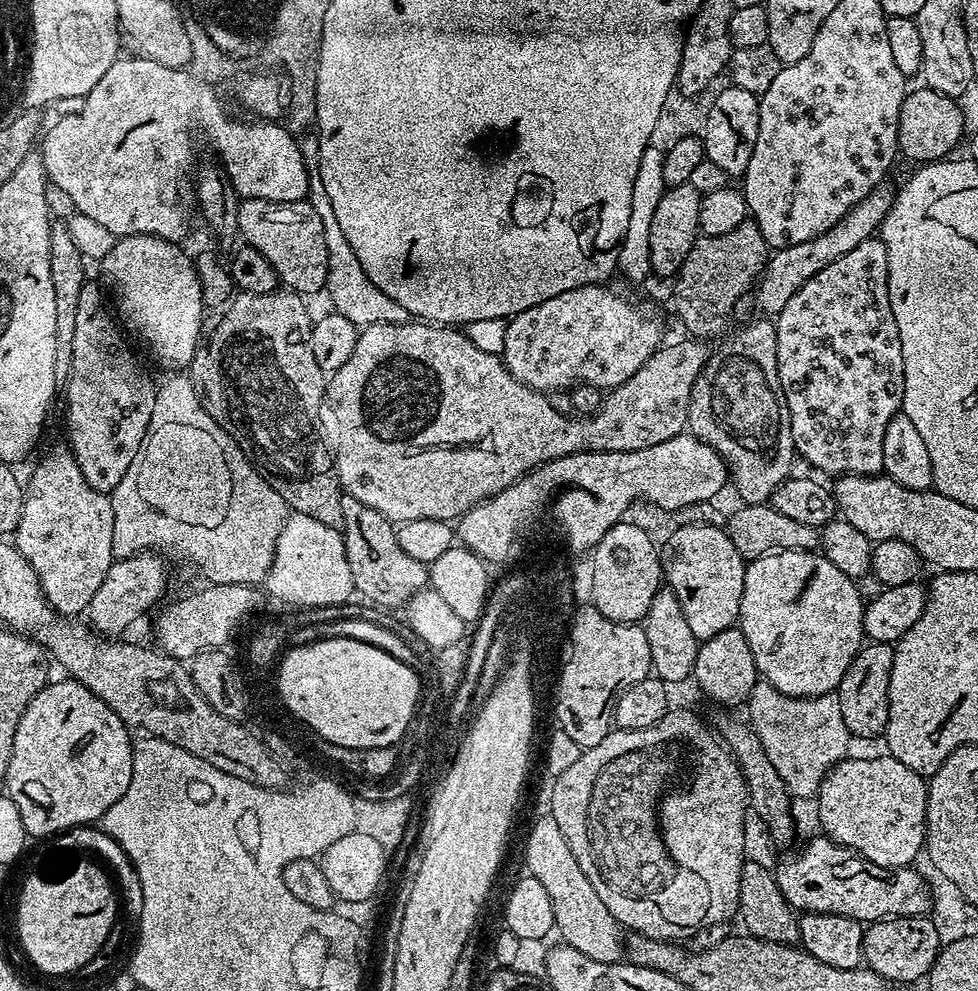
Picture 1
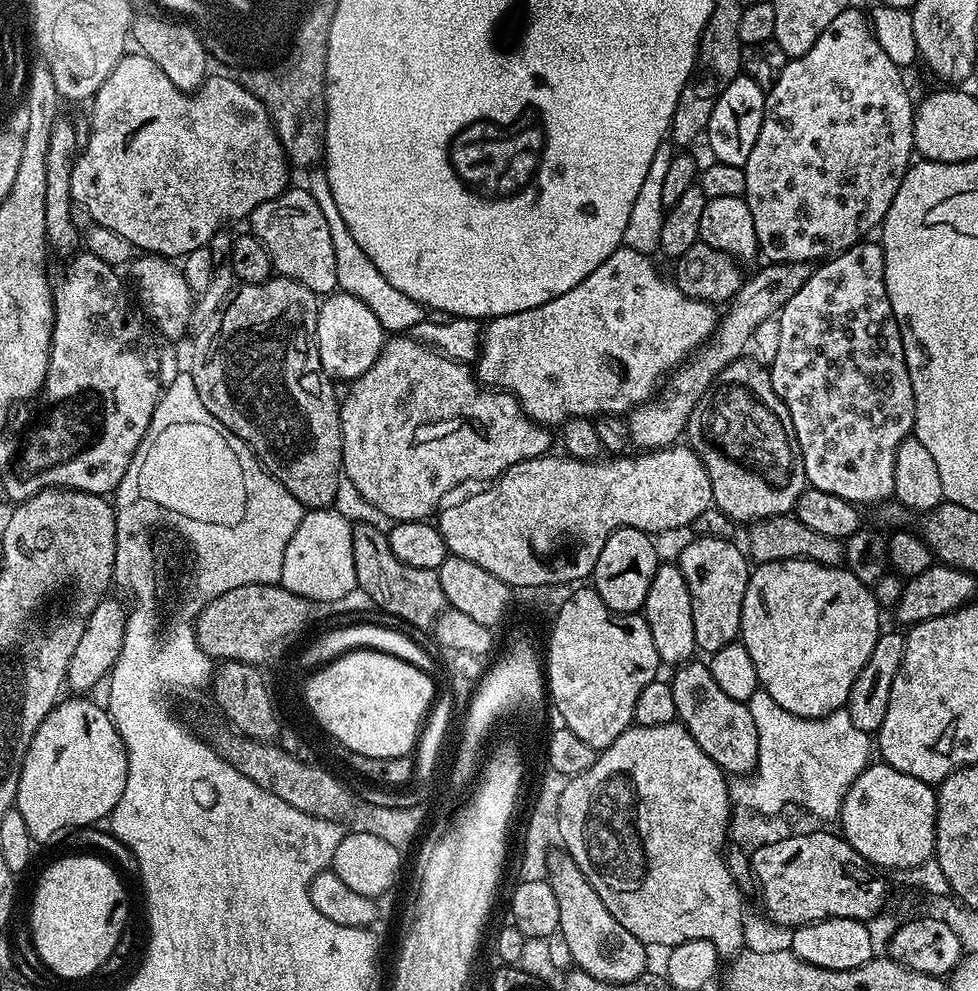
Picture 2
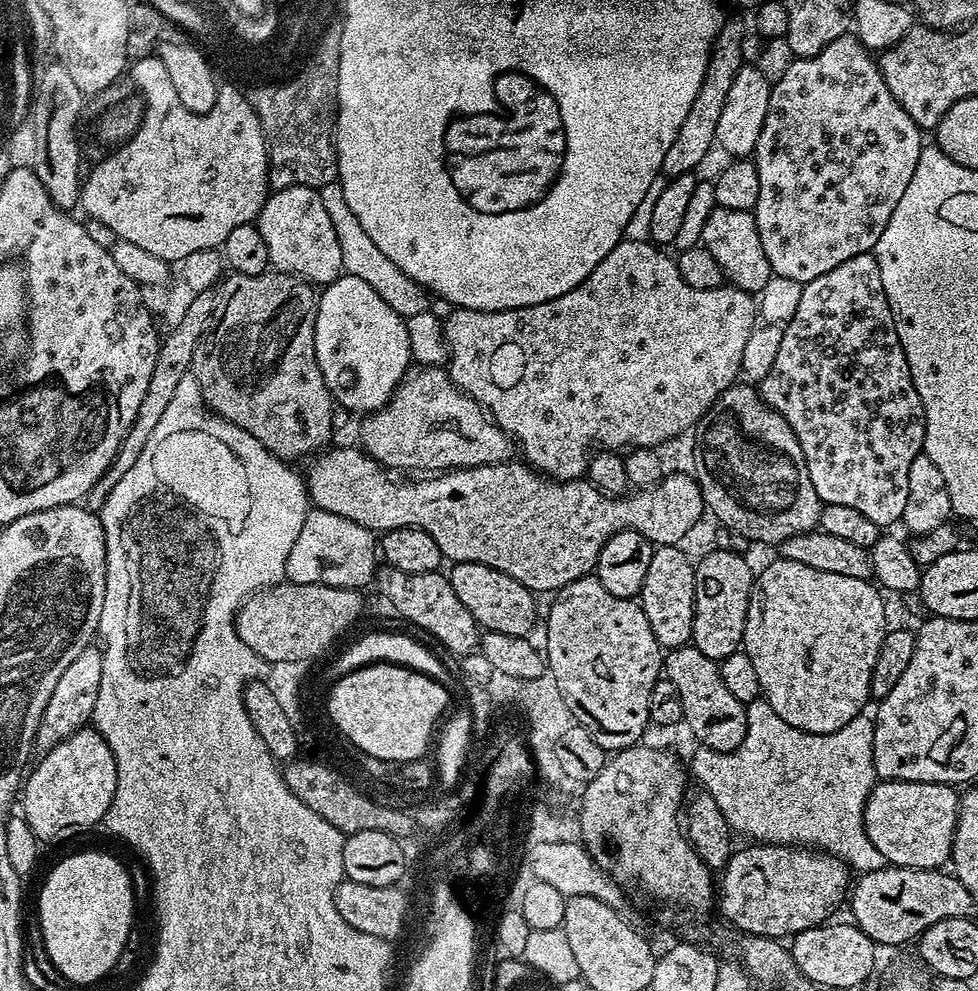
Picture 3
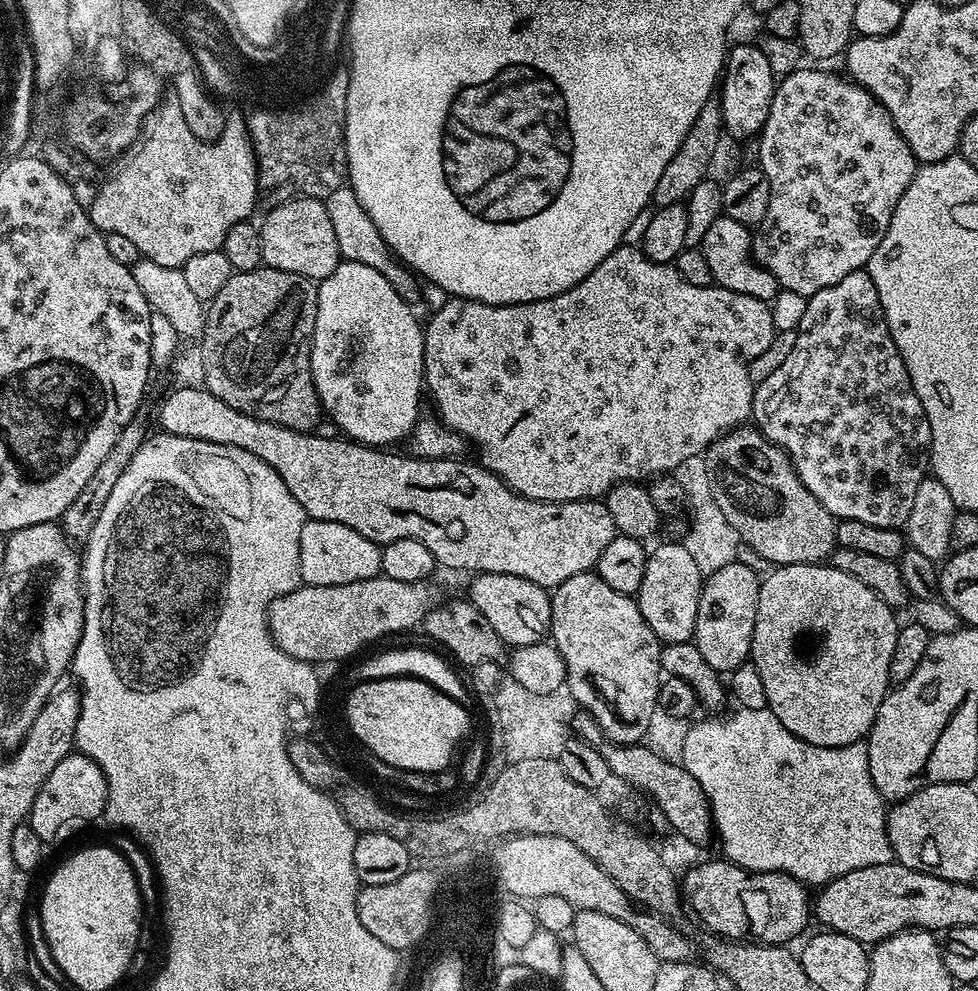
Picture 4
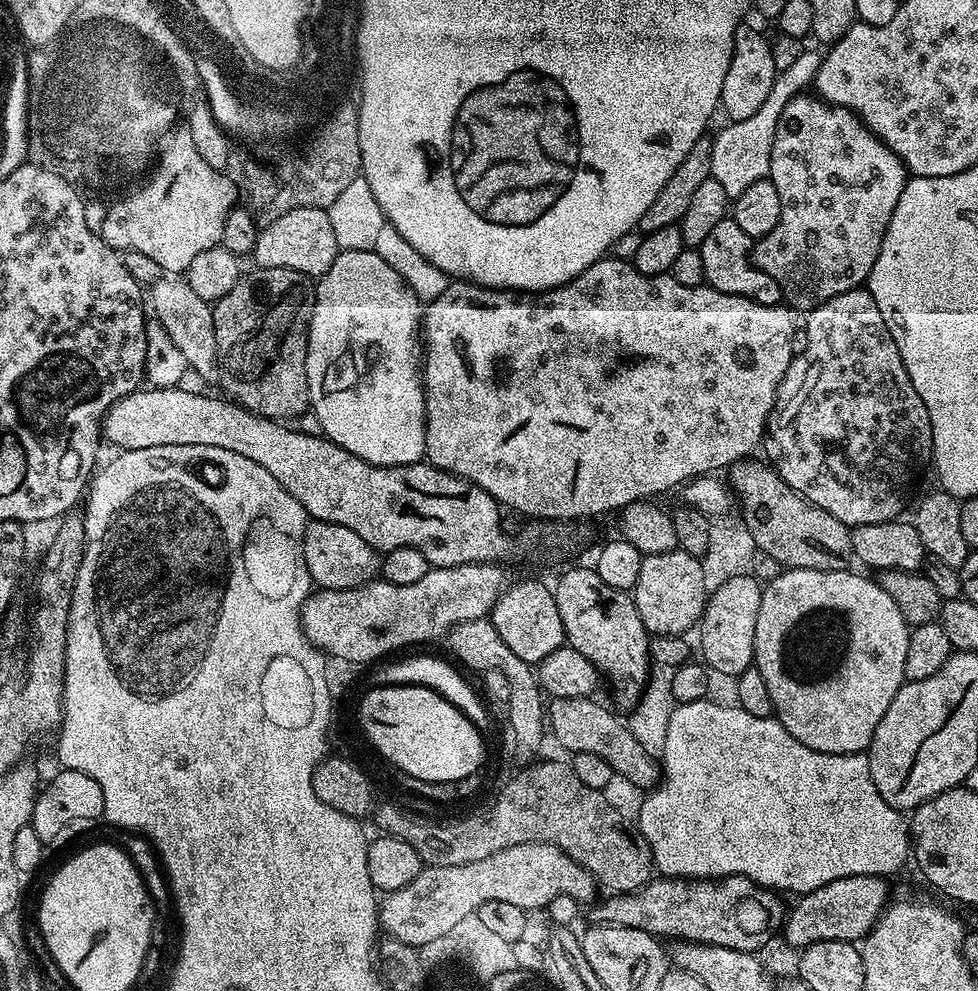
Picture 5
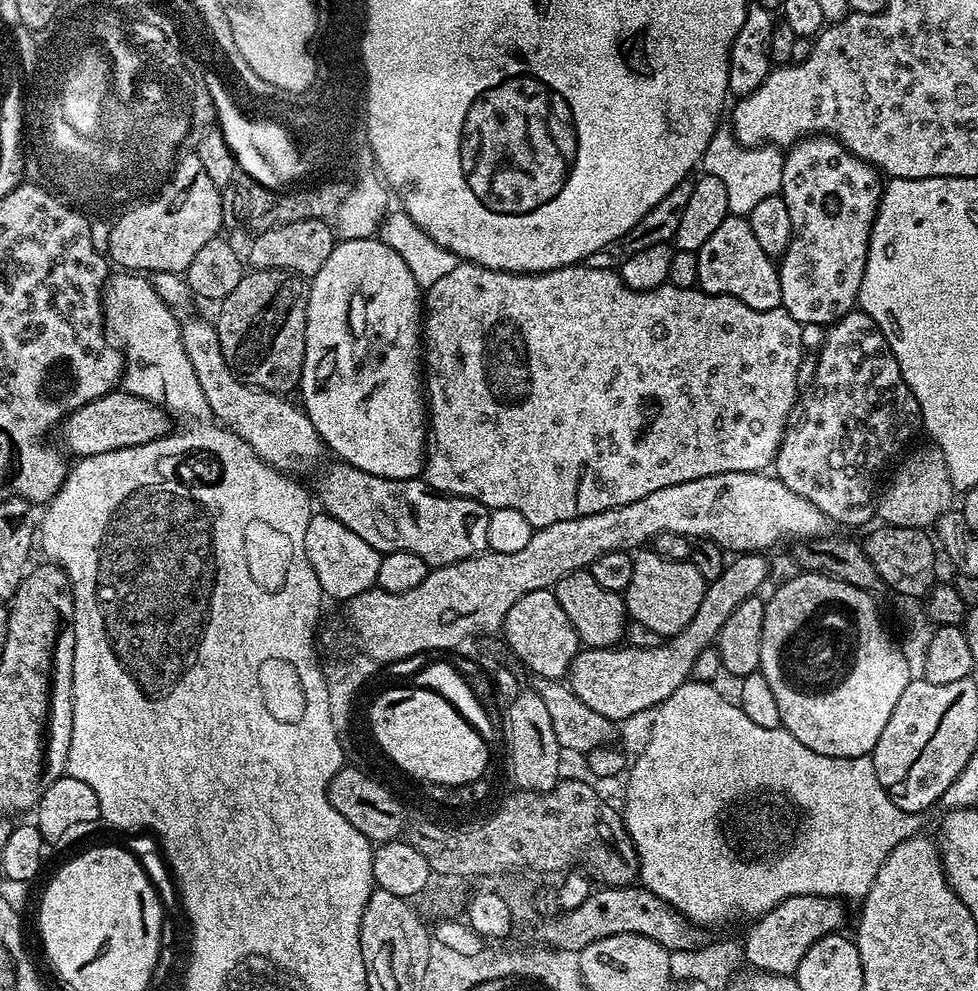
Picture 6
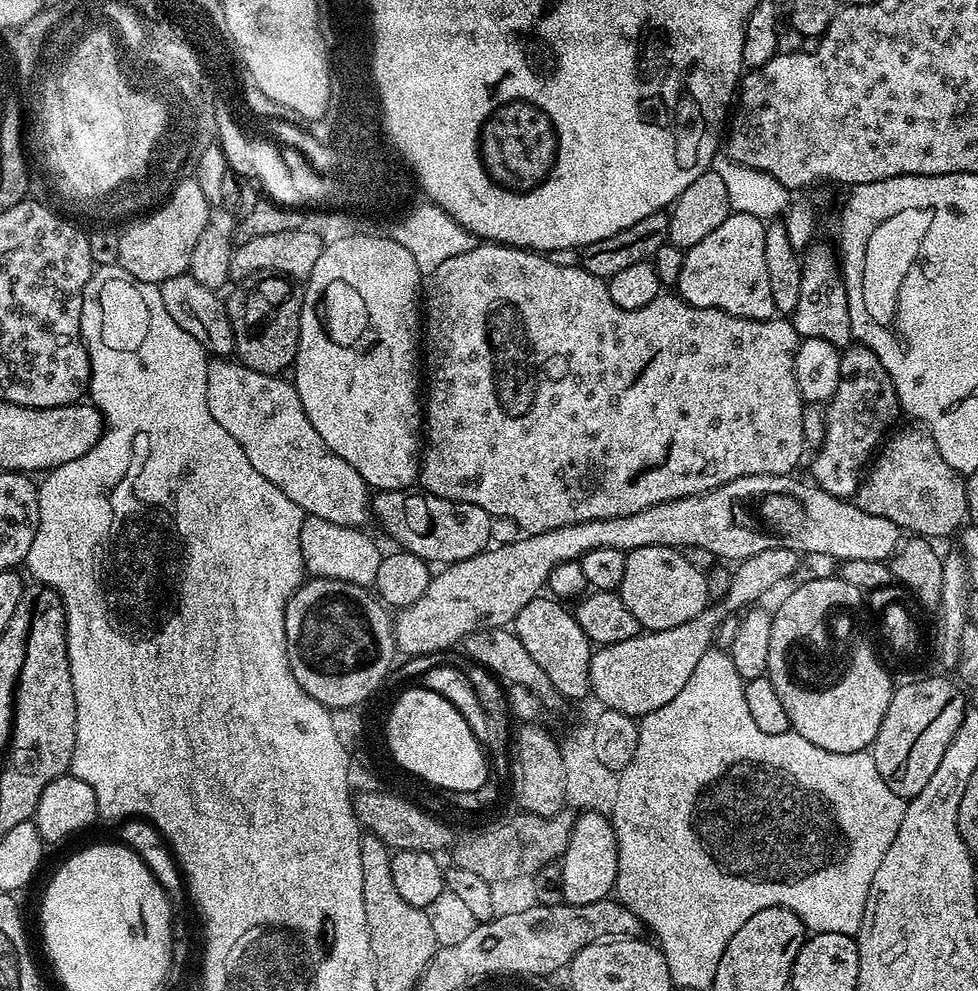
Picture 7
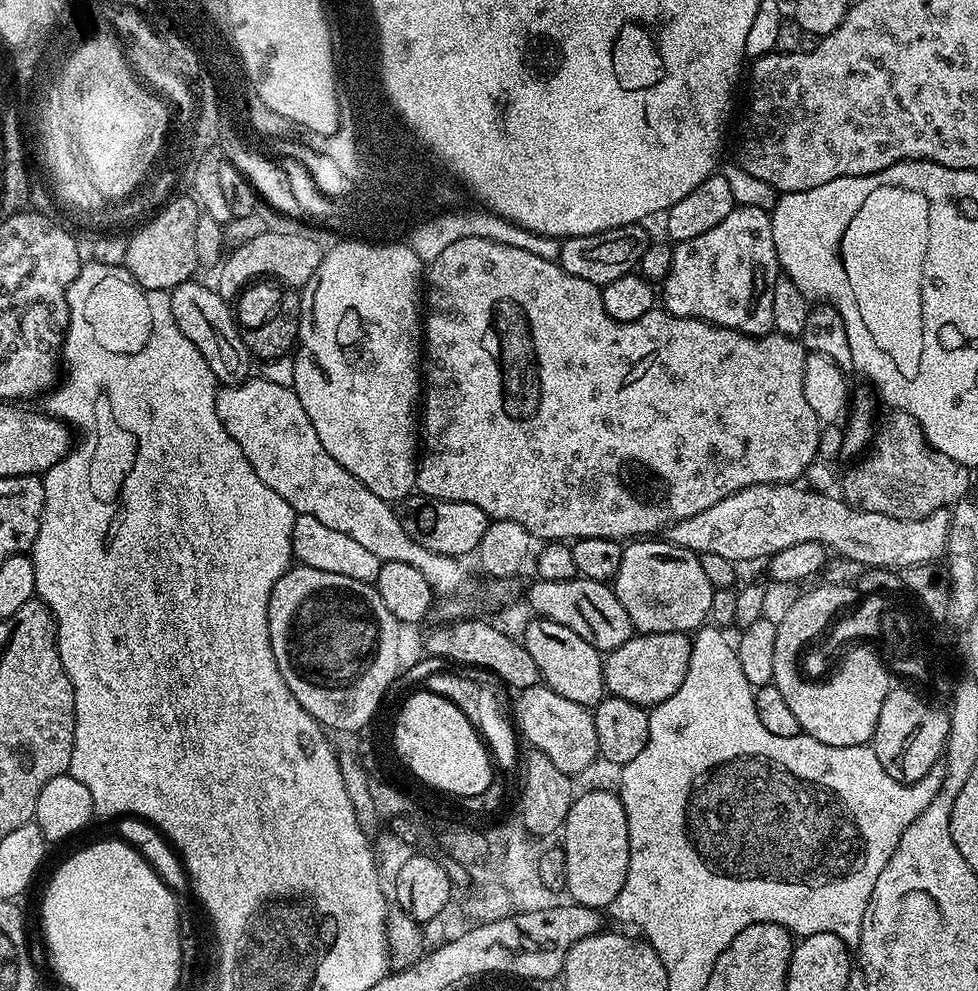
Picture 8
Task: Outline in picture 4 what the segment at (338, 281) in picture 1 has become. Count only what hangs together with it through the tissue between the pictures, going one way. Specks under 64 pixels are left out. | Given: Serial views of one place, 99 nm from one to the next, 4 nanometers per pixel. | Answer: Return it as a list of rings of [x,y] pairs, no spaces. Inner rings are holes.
[[[343,186],[335,190],[334,193],[324,198],[323,202],[326,206],[326,214],[330,214],[334,234],[338,238],[338,250],[341,257],[344,260],[362,262],[362,266],[374,266],[374,270],[378,270],[378,274],[382,274],[382,278],[386,278],[386,282],[390,282],[390,286],[394,286],[394,290],[398,290],[405,300],[415,301],[415,296],[416,299],[418,296],[417,277],[407,267],[397,262],[382,238],[382,234],[378,234],[378,226],[374,226],[370,214],[362,210],[362,202],[358,202],[358,194],[354,194],[352,187]]]

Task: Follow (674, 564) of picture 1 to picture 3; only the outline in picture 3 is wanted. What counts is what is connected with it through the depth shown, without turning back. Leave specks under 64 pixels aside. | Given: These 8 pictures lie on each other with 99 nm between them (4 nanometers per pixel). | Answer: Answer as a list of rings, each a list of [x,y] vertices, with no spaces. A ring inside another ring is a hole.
[[[715,550],[708,552],[701,560],[695,561],[696,566],[696,605],[694,606],[694,626],[692,627],[691,647],[702,650],[706,658],[717,662],[730,658],[730,654],[741,651],[748,617],[748,599],[754,583],[754,568],[744,561],[745,557],[739,552]]]

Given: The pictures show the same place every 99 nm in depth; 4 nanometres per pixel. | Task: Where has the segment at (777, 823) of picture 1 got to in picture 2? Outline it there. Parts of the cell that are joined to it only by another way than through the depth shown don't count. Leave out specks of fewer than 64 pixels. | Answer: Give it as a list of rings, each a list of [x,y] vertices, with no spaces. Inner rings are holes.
[[[693,658],[673,672],[670,685],[679,723],[725,773],[751,773],[758,762],[758,726],[754,726],[754,714],[750,714],[747,703],[729,698],[714,682],[714,674],[703,659]]]

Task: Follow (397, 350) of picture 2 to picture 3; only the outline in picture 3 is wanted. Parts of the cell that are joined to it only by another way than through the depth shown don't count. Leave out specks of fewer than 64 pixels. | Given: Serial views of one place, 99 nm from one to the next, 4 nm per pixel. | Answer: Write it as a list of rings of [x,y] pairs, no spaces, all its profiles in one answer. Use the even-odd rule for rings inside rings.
[[[412,366],[398,382],[394,394],[376,412],[367,413],[360,424],[359,447],[389,470],[401,468],[404,474],[439,474],[458,468],[503,464],[514,452],[513,441],[496,421],[474,402],[448,376],[443,367]]]

